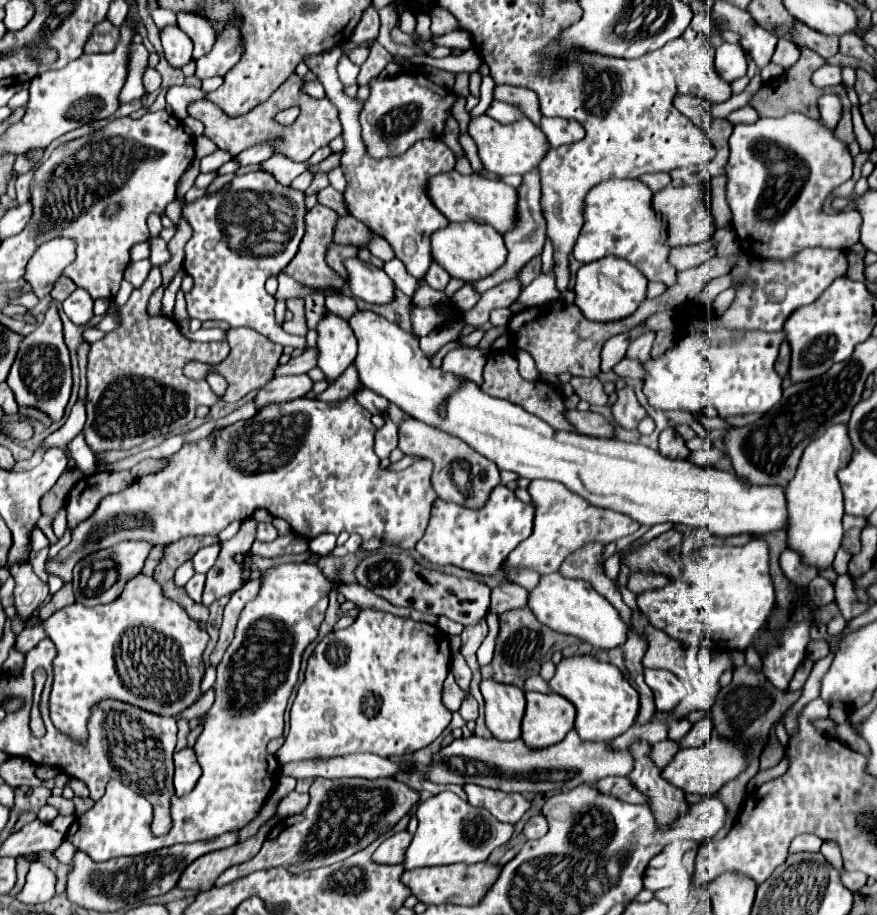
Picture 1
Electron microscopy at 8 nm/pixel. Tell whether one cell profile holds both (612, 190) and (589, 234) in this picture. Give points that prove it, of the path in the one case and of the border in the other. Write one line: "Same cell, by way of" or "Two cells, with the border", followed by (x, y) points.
Same cell, by way of (619, 204), (593, 237)

